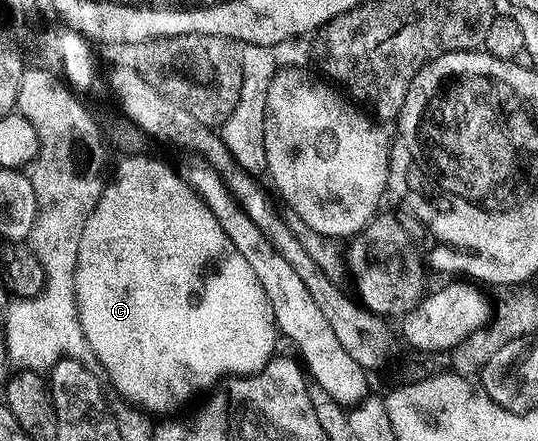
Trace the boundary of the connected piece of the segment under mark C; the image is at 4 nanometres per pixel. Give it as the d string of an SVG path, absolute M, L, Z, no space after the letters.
M145 153L121 158L112 183L103 184L90 217L86 217L86 229L82 229L82 241L78 241L76 312L82 325L82 333L94 353L99 370L108 374L108 379L116 390L115 394L149 416L168 417L171 416L168 415L171 411L186 406L199 391L211 392L217 384L229 377L247 377L261 371L277 354L278 332L272 303L266 297L266 289L262 289L262 281L258 281L254 269L250 269L250 261L246 261L246 257L238 253L234 241L226 237L222 225L218 225L218 217L210 213L210 209L200 200L187 178L179 175L179 179L162 160L151 159L150 156L151 154Z

